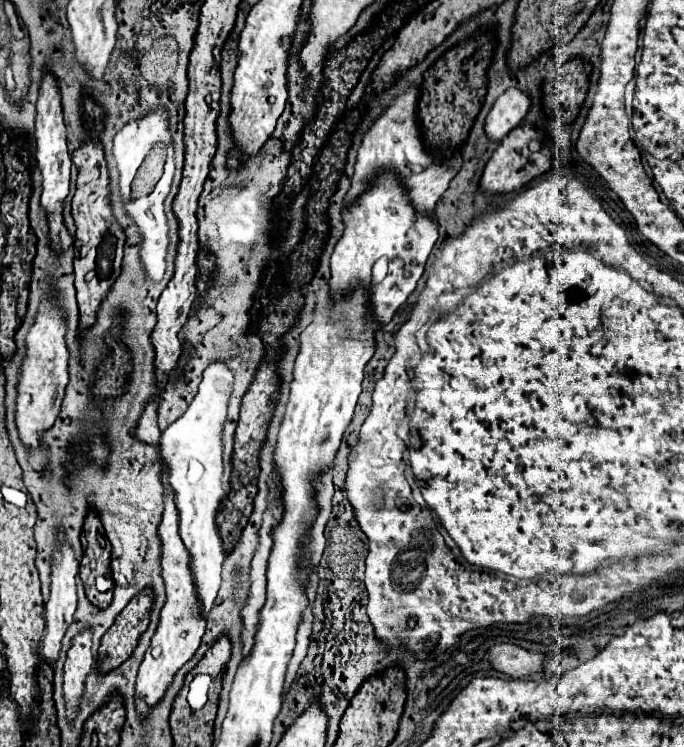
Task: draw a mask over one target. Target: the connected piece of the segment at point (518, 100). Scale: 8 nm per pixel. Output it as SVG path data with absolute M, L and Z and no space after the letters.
M522 88L506 90L492 106L486 118L486 136L490 140L502 140L512 128L516 128L530 110L530 94Z

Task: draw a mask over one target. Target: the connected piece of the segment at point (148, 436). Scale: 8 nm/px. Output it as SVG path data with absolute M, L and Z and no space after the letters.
M150 402L146 406L136 434L140 434L140 438L146 440L146 444L156 444L158 442L160 430L158 430L158 424L156 424L156 402Z

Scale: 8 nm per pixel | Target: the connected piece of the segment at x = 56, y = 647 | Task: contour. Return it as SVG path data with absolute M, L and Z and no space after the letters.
M58 532L58 540L60 540L60 550L54 556L54 566L52 566L52 588L50 588L50 600L46 602L46 610L44 610L44 618L46 618L46 634L44 634L44 642L40 648L42 658L48 664L54 664L58 660L60 648L62 648L62 638L68 630L68 626L74 620L74 612L76 612L76 584L74 578L78 574L78 562L74 558L74 552L68 548L64 534Z

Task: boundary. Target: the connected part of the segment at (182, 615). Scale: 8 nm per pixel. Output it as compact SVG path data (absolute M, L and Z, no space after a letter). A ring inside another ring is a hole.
M164 468L164 516L160 524L160 540L162 540L162 576L166 582L166 594L168 602L164 604L162 618L158 624L156 634L152 636L152 644L146 650L146 656L140 664L138 678L136 678L136 690L146 694L146 700L136 700L136 712L138 718L144 720L150 710L164 698L166 690L174 682L176 672L196 654L200 640L206 632L206 620L196 620L196 596L192 596L192 572L188 570L188 550L184 548L184 542L180 540L178 534L178 510L174 504L172 488L168 484L168 474Z

